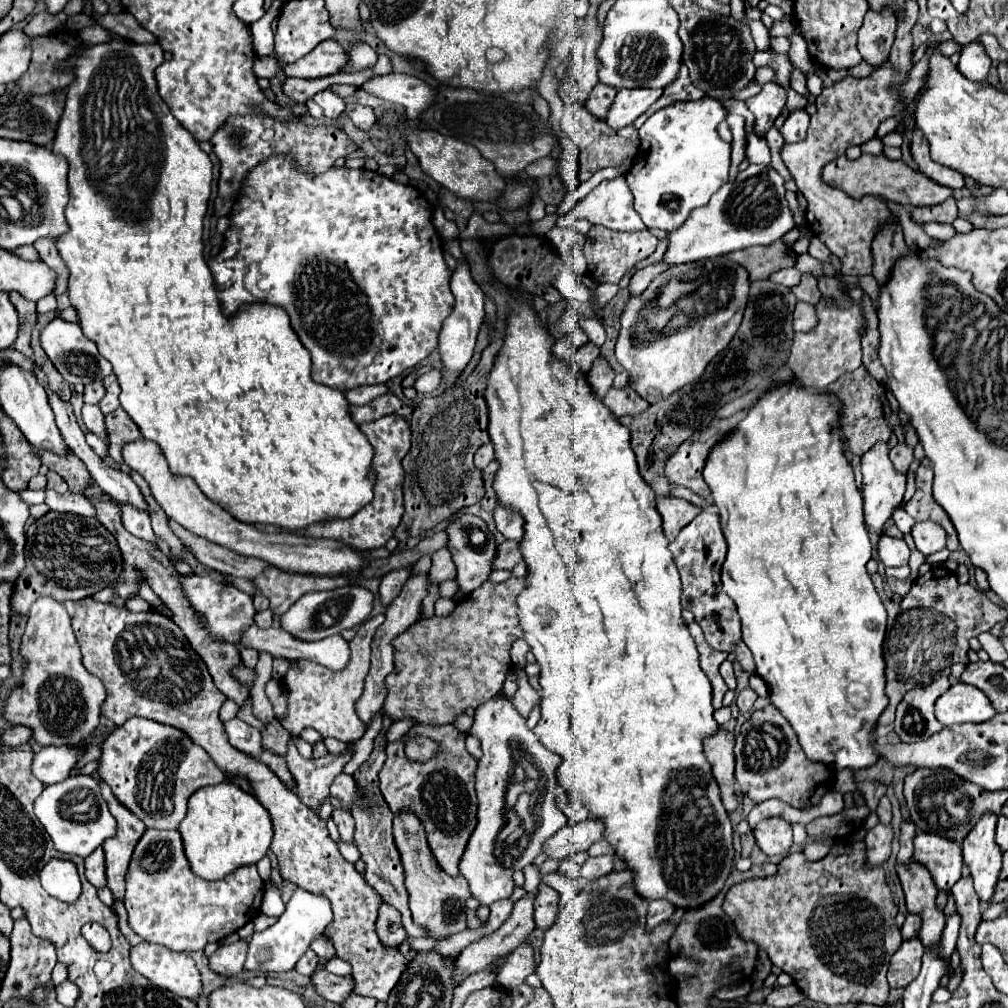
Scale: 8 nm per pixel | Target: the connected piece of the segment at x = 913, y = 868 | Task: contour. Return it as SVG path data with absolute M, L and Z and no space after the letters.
M917 862L897 864L897 874L903 884L909 914L919 914L923 920L919 940L923 946L937 944L937 940L941 940L941 928L945 926L945 914L935 904L939 890L933 884L931 874Z

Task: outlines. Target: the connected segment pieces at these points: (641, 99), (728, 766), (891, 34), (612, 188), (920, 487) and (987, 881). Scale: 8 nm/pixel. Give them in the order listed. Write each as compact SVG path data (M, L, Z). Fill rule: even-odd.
M635 88L635 90L619 90L617 98L605 118L611 128L625 128L631 126L637 116L641 116L663 92L651 88Z
M719 728L719 732L705 740L705 756L713 766L713 776L721 788L721 798L727 812L735 812L739 802L735 794L735 758L733 758L733 734Z
M869 10L865 22L859 30L859 52L863 60L871 66L881 66L889 60L889 52L895 40L897 20L891 12L875 12Z
M623 176L601 182L579 204L575 204L573 212L575 218L585 218L591 224L601 224L609 230L645 230L645 224L633 210L633 194L629 192L627 180Z
M919 466L919 470L917 470L917 492L905 504L905 512L919 522L921 520L933 520L933 522L941 524L943 530L947 532L947 548L949 550L959 550L957 532L953 532L953 524L951 524L949 516L945 516L943 508L933 500L931 482L933 482L931 466Z
M995 814L983 816L961 844L963 862L967 864L973 876L975 892L981 902L991 902L997 876L1001 872L1001 848L997 846L993 836L995 824L997 824Z

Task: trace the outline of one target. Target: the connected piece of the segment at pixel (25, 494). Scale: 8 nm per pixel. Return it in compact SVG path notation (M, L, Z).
M21 490L21 492L17 492L17 494L19 494L19 498L21 498L23 502L27 502L27 504L41 504L43 498L45 498L45 492L43 492L43 490L39 490L39 492Z

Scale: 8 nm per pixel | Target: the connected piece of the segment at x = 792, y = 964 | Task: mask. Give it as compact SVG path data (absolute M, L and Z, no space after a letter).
M863 840L833 846L829 854L817 862L807 860L801 850L793 850L777 864L773 876L739 882L731 886L725 896L723 910L735 922L739 936L763 948L773 966L789 974L795 986L813 1002L827 1006L849 1002L867 1002L875 1006L889 1004L889 984L885 974L889 960L903 938L895 924L897 906L893 904L885 870L881 866L867 868L865 850L867 846Z

